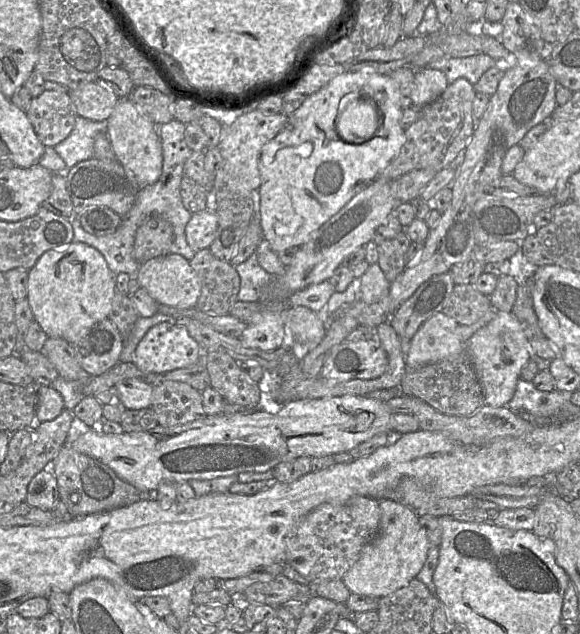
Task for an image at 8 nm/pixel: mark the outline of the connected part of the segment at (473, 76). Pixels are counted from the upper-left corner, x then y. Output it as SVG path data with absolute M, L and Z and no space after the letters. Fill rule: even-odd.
M481 53L462 58L443 57L430 62L428 67L442 71L448 84L453 83L458 78L465 78L472 85L475 85L481 76L495 65L496 60Z

